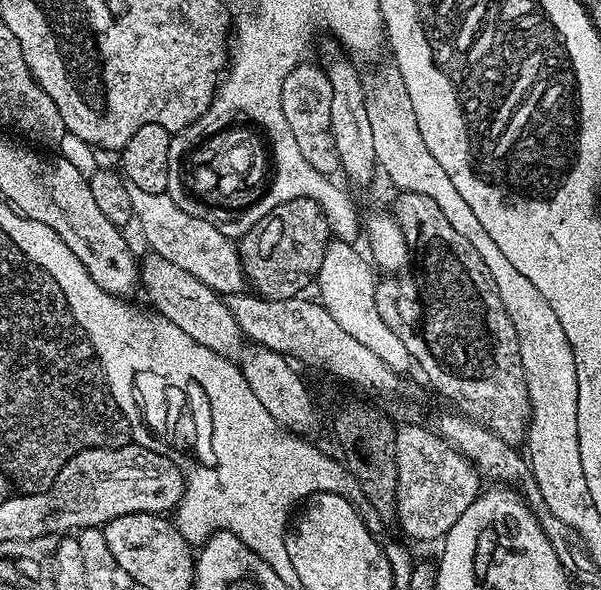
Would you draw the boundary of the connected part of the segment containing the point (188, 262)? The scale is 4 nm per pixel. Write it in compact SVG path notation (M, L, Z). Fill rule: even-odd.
M128 185L128 196L132 196L133 221L138 222L153 253L164 256L164 260L172 260L172 264L184 268L184 272L192 272L196 280L208 284L208 288L223 296L237 294L243 289L244 275L237 245L220 233L213 221L197 218L197 213L180 208L180 204L174 203L167 193L149 194Z

